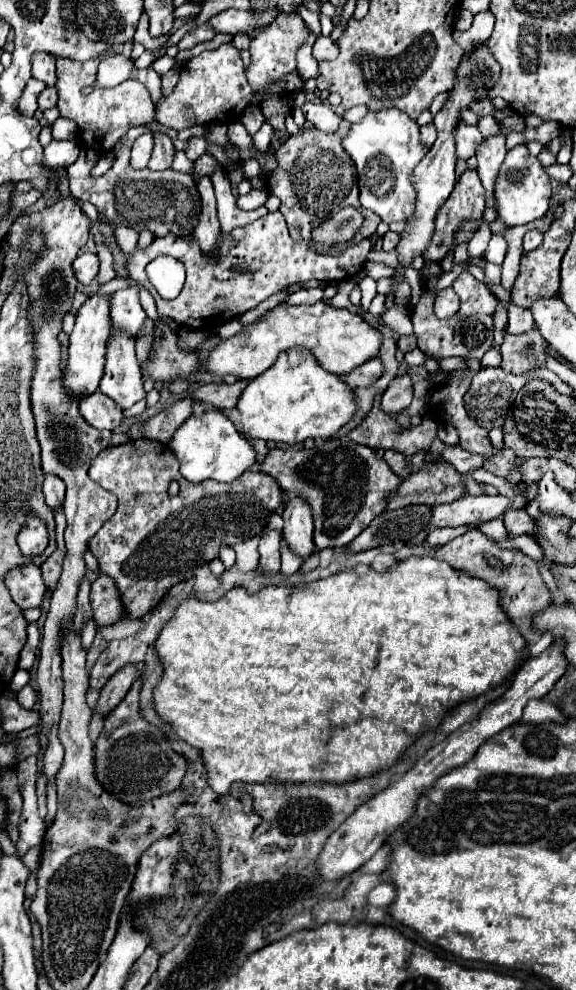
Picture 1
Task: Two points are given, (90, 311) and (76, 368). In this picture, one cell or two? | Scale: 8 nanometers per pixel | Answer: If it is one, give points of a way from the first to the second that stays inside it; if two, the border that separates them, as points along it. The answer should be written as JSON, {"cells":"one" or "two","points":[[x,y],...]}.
{"cells":"one","points":[[84,337]]}

